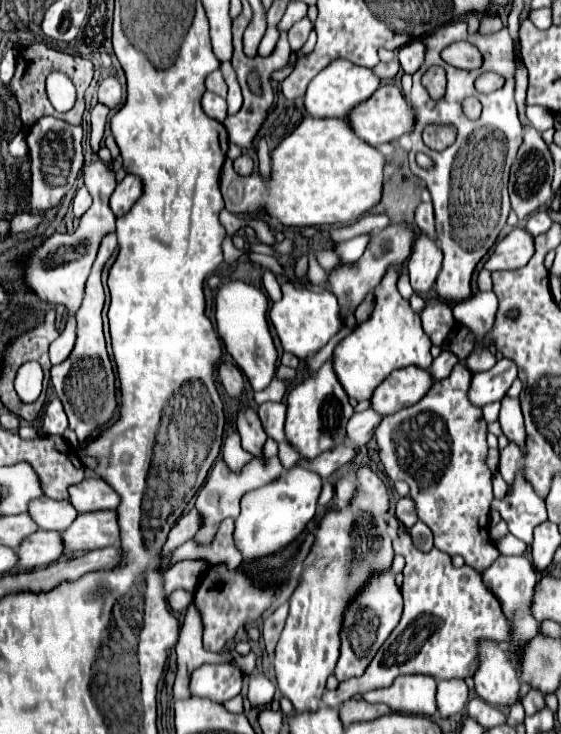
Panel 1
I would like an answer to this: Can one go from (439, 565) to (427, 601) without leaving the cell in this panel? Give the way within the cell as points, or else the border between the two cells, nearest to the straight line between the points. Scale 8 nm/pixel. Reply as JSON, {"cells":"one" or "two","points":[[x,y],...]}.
{"cells":"one","points":[[429,603]]}

